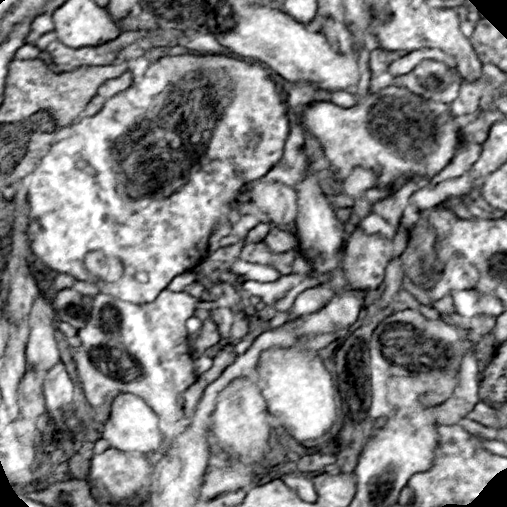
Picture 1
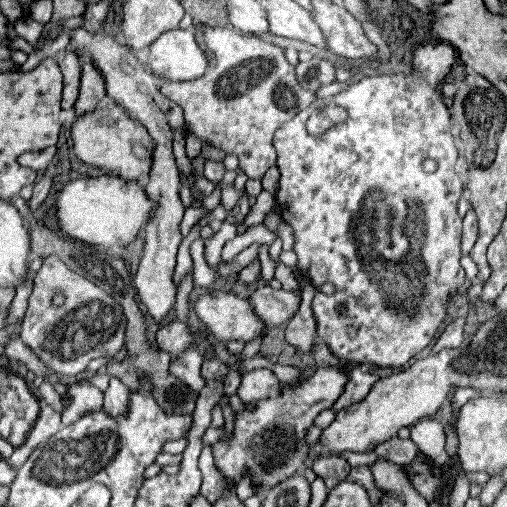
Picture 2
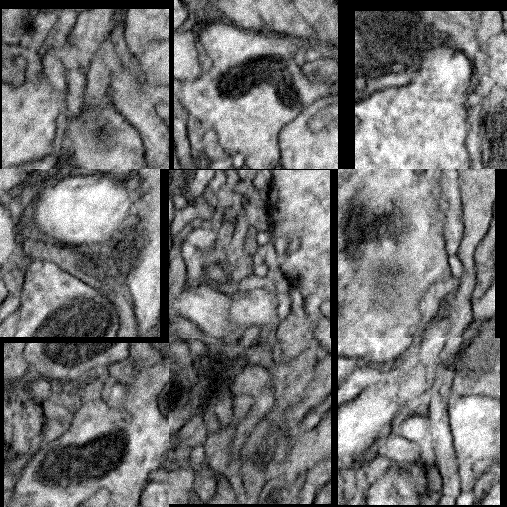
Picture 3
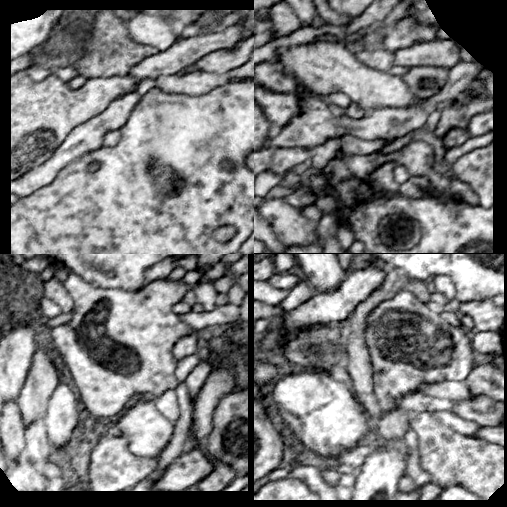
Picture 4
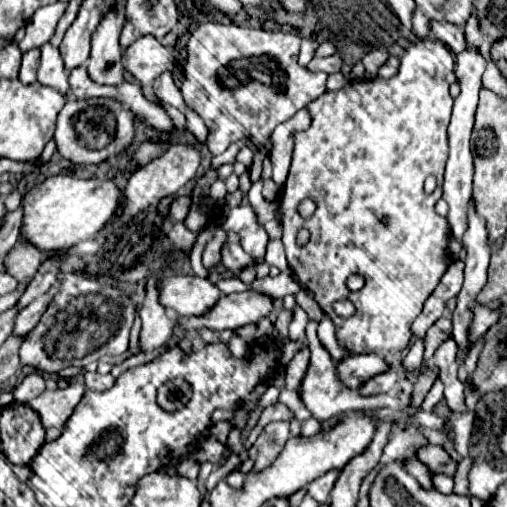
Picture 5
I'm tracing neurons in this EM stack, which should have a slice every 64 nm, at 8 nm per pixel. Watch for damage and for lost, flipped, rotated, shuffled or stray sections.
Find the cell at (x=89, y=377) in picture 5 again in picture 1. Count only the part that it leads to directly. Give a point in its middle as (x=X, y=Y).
(x=458, y=272)

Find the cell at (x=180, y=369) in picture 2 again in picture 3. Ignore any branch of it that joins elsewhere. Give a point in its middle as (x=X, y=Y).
(x=179, y=352)

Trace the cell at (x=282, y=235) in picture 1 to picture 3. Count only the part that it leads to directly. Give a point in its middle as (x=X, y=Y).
(x=245, y=266)

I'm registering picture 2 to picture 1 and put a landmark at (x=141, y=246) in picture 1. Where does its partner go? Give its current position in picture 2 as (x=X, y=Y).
(x=324, y=166)

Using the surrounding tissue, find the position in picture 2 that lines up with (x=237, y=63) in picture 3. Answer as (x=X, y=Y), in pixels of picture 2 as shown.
(x=232, y=63)

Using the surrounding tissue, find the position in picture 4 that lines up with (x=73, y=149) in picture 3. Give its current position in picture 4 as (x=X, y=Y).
(x=268, y=459)

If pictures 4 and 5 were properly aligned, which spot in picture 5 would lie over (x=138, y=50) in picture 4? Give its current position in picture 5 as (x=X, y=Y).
(x=500, y=280)

